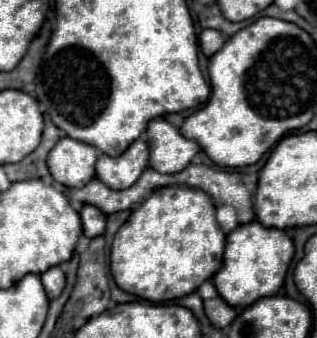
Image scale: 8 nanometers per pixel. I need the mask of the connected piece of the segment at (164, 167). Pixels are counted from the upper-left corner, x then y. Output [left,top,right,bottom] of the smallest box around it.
[146,117,200,173]

